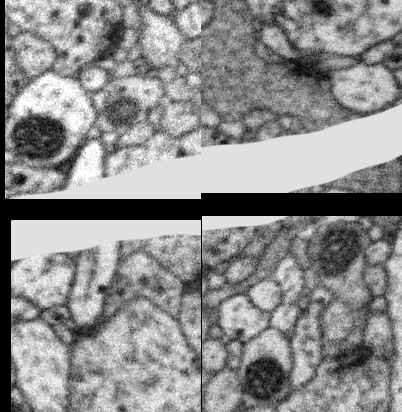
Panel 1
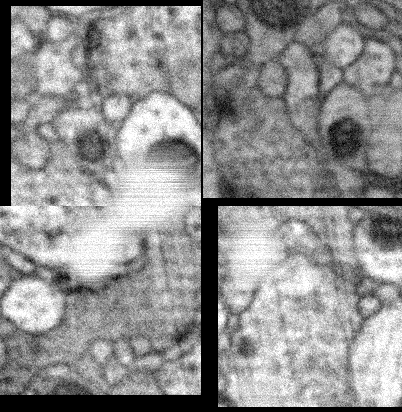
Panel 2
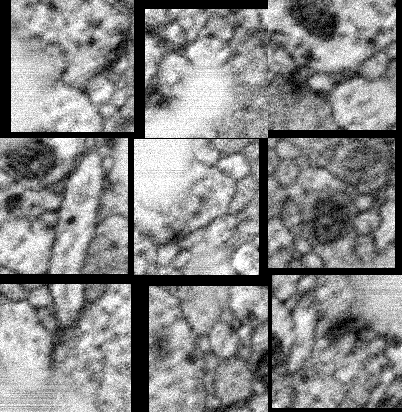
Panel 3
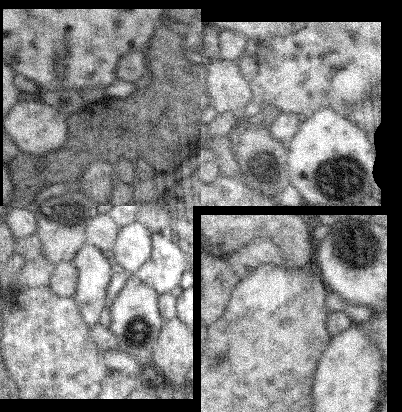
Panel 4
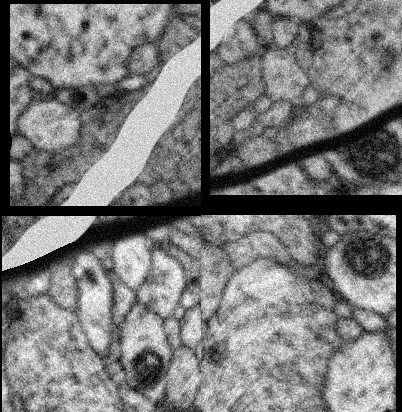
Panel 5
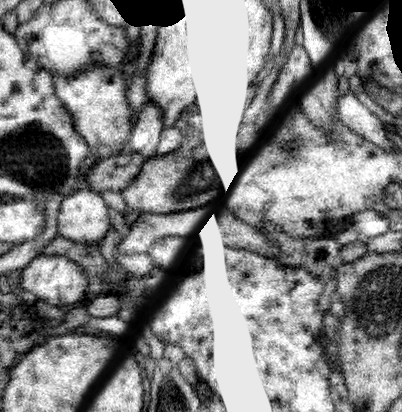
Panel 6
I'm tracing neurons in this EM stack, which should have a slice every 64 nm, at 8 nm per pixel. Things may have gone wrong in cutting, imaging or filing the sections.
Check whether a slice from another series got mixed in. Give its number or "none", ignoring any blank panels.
6

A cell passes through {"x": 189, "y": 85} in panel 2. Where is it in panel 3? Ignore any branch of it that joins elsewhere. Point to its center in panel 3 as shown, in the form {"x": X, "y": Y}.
{"x": 48, "y": 65}

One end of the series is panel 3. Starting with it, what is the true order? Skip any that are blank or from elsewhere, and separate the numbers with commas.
3, 1, 2, 5, 4

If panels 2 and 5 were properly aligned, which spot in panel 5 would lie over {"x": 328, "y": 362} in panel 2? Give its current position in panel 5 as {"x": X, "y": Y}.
{"x": 301, "y": 373}

